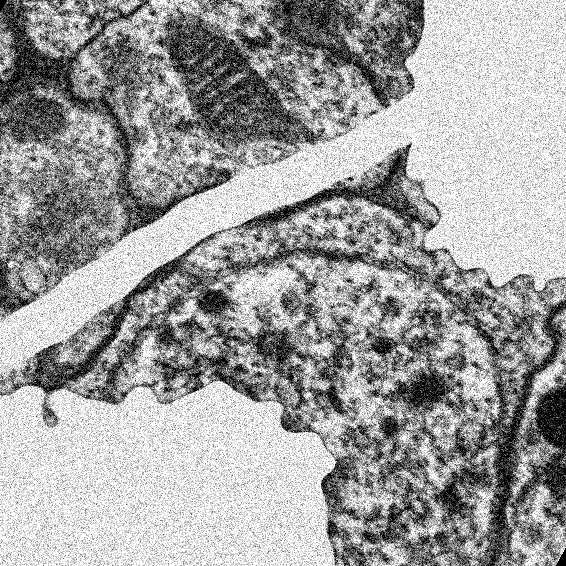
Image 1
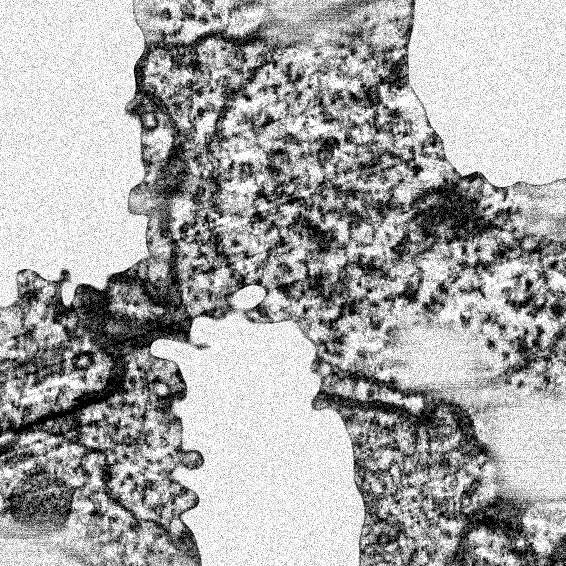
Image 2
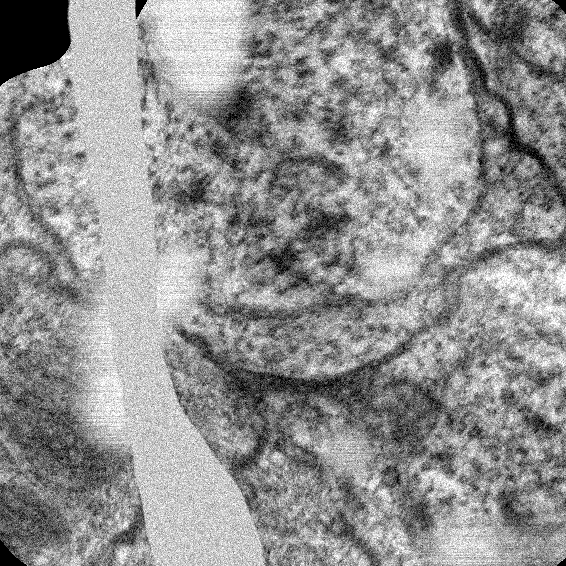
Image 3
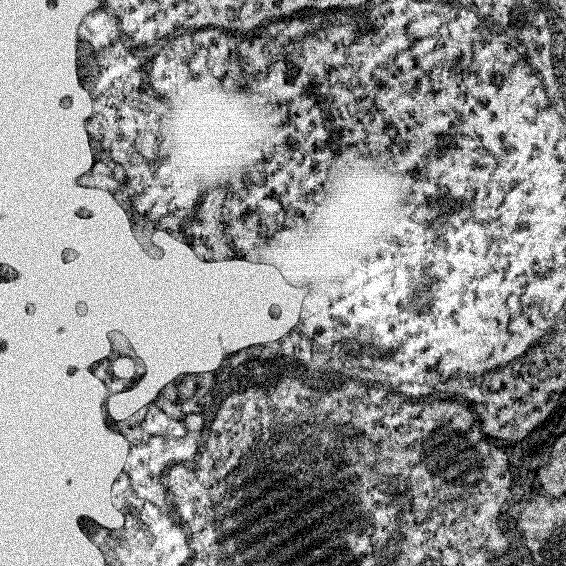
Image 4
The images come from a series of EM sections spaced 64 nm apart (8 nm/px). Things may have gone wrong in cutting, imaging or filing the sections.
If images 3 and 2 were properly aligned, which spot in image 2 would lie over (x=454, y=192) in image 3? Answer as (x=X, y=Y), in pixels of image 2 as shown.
(x=250, y=122)

